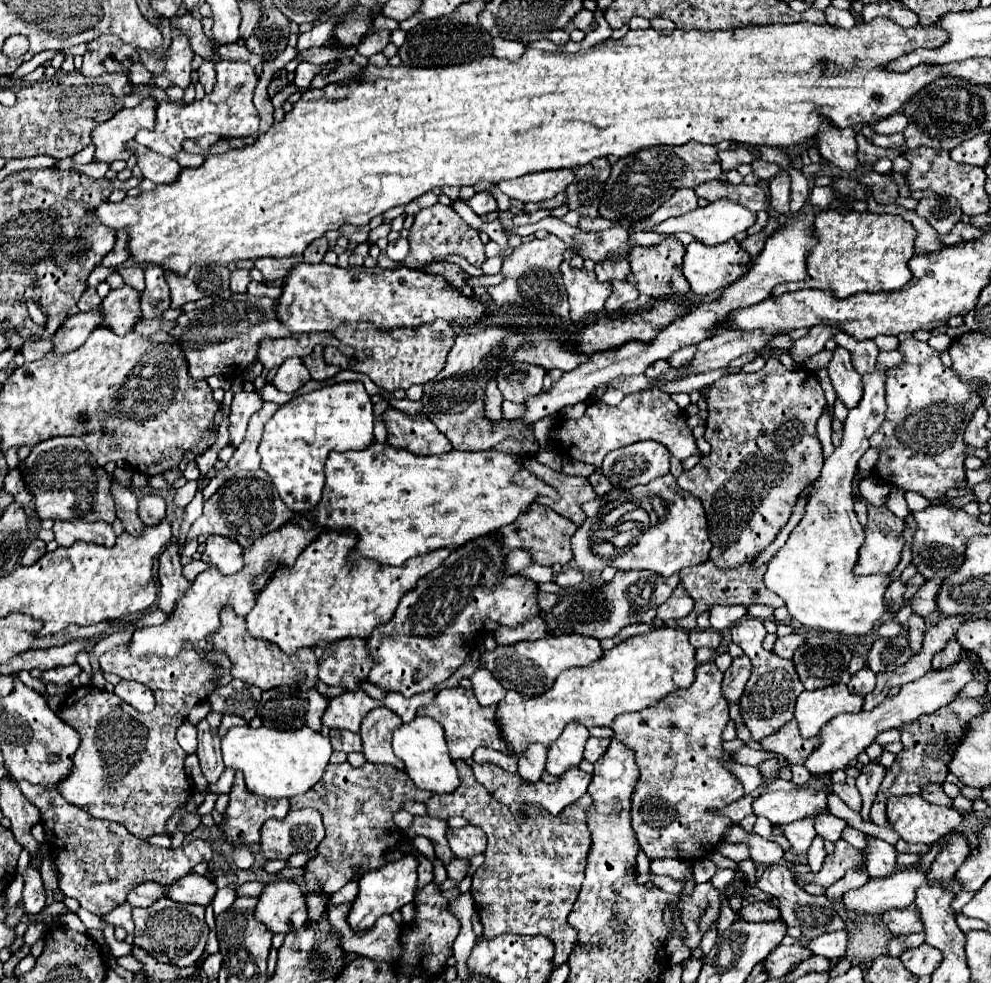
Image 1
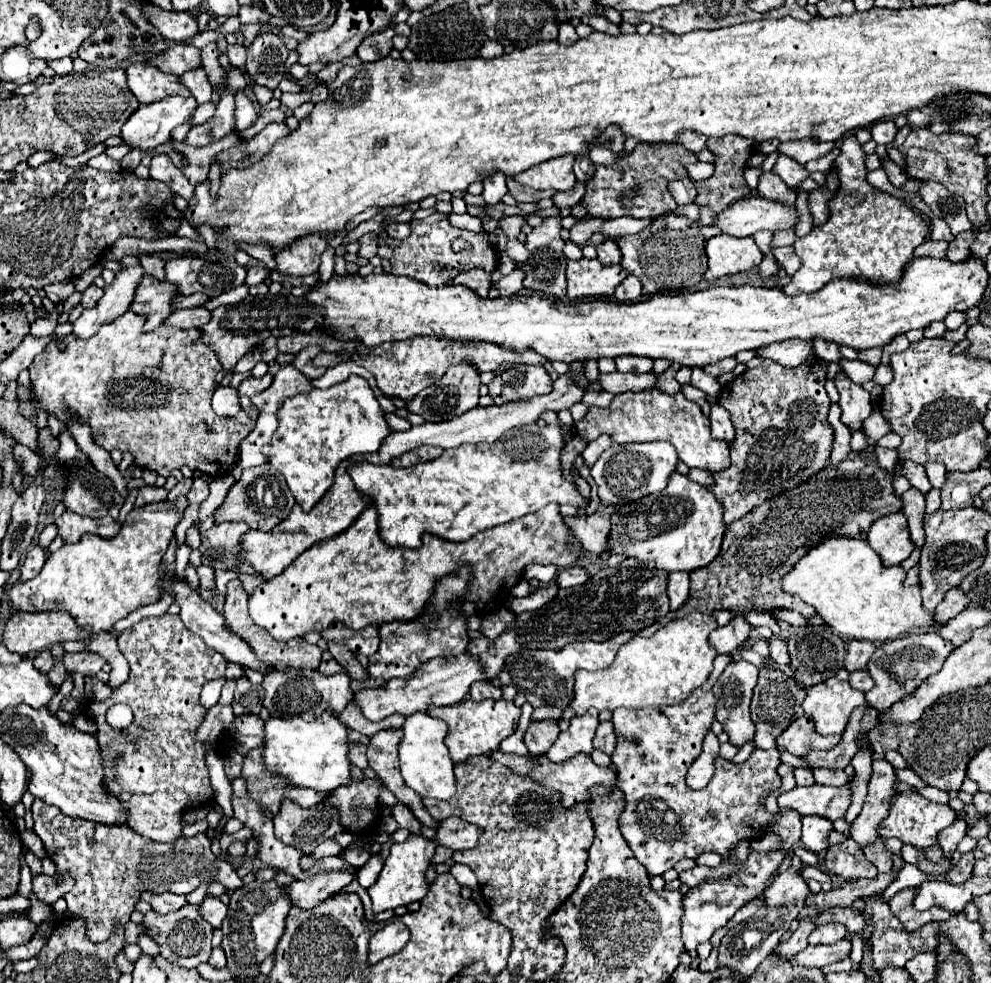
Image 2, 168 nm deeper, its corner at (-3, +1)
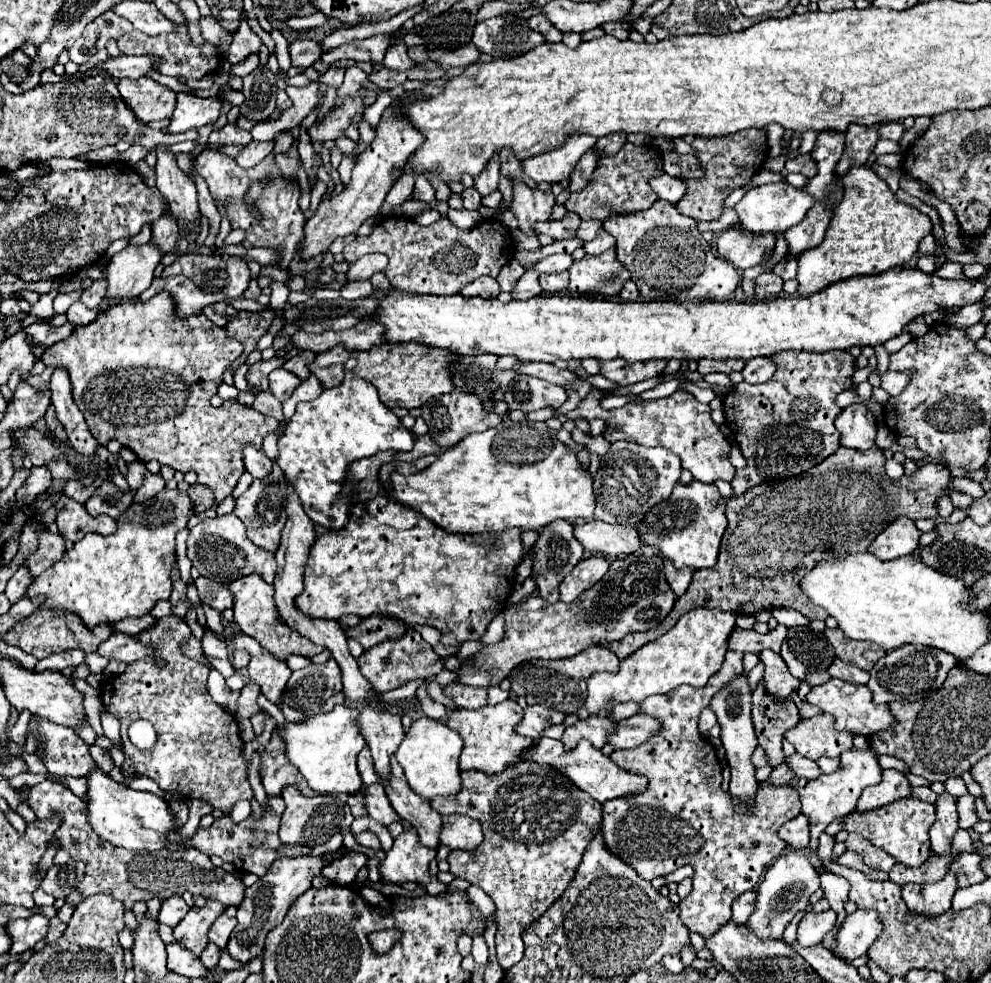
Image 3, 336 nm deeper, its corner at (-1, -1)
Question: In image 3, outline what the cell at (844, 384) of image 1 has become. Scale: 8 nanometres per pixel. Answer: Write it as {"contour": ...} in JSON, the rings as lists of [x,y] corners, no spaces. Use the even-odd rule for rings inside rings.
{"contour":[[[851,404],[835,420],[837,430],[841,432],[841,446],[853,450],[875,448],[877,422],[875,416],[863,404]]]}

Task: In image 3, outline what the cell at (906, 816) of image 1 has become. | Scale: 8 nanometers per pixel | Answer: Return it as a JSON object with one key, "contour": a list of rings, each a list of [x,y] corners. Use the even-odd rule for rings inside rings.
{"contour":[[[901,798],[887,806],[873,808],[869,812],[853,810],[843,818],[843,830],[857,832],[863,838],[867,838],[873,846],[885,850],[889,856],[893,856],[897,862],[917,868],[929,858],[929,828],[935,820],[935,806],[921,802],[919,798]]]}

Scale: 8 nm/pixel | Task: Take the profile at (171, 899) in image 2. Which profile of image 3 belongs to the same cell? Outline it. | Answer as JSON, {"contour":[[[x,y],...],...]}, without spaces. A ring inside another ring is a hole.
{"contour":[[[171,896],[163,902],[161,912],[159,912],[159,920],[161,920],[161,924],[167,924],[167,926],[175,928],[187,912],[189,912],[187,902],[181,896]]]}

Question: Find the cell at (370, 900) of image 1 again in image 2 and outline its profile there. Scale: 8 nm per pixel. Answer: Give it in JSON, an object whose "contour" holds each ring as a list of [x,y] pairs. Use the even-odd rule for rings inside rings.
{"contour":[[[409,836],[407,842],[403,844],[393,844],[389,850],[389,858],[385,860],[385,866],[373,886],[367,888],[371,900],[373,900],[373,912],[379,914],[387,908],[397,908],[397,906],[407,906],[411,902],[419,902],[429,888],[429,882],[425,878],[425,870],[431,862],[431,856],[435,852],[435,842],[427,840],[423,836]]]}

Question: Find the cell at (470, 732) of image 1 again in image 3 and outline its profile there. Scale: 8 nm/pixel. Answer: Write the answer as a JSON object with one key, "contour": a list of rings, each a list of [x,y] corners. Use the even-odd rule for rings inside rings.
{"contour":[[[505,700],[497,706],[483,706],[479,710],[455,710],[447,718],[447,726],[457,730],[465,742],[459,758],[459,766],[463,770],[483,770],[487,774],[499,774],[507,766],[523,762],[525,760],[523,752],[537,742],[517,736],[515,726],[519,724],[521,716],[523,716],[523,708],[513,700]]]}

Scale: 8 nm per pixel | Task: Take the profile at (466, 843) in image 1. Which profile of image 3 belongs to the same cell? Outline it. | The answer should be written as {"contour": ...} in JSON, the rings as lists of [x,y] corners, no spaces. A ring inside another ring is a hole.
{"contour":[[[453,814],[443,816],[443,832],[441,832],[441,844],[449,848],[461,848],[461,850],[473,850],[483,842],[481,824],[469,816]]]}

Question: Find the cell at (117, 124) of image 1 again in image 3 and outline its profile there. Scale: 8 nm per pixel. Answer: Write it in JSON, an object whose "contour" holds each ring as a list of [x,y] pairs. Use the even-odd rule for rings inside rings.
{"contour":[[[189,92],[177,94],[177,108],[173,112],[169,130],[171,132],[185,132],[191,128],[201,128],[205,124],[213,124],[221,116],[223,98],[199,98]]]}

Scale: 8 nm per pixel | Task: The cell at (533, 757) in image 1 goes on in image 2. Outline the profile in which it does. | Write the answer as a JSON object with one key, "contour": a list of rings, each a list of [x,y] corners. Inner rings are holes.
{"contour":[[[541,720],[529,724],[529,730],[525,732],[523,740],[533,756],[543,756],[555,742],[557,734],[559,734],[559,726],[555,720]]]}

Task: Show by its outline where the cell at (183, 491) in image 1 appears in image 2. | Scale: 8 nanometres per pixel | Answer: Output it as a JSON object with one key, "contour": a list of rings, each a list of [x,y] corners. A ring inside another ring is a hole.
{"contour":[[[183,478],[183,480],[169,492],[169,502],[175,502],[179,496],[185,496],[185,494],[191,490],[191,484],[193,484],[193,478]]]}

